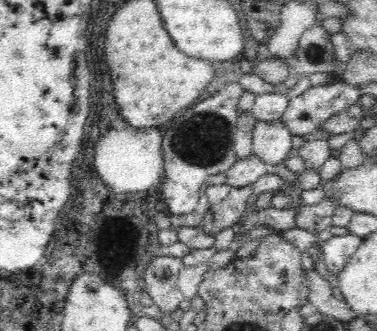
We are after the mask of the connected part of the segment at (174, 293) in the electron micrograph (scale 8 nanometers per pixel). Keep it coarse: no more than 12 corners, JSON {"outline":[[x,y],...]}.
{"outline":[[157,256],[145,270],[147,293],[167,314],[184,295],[181,258]]}

